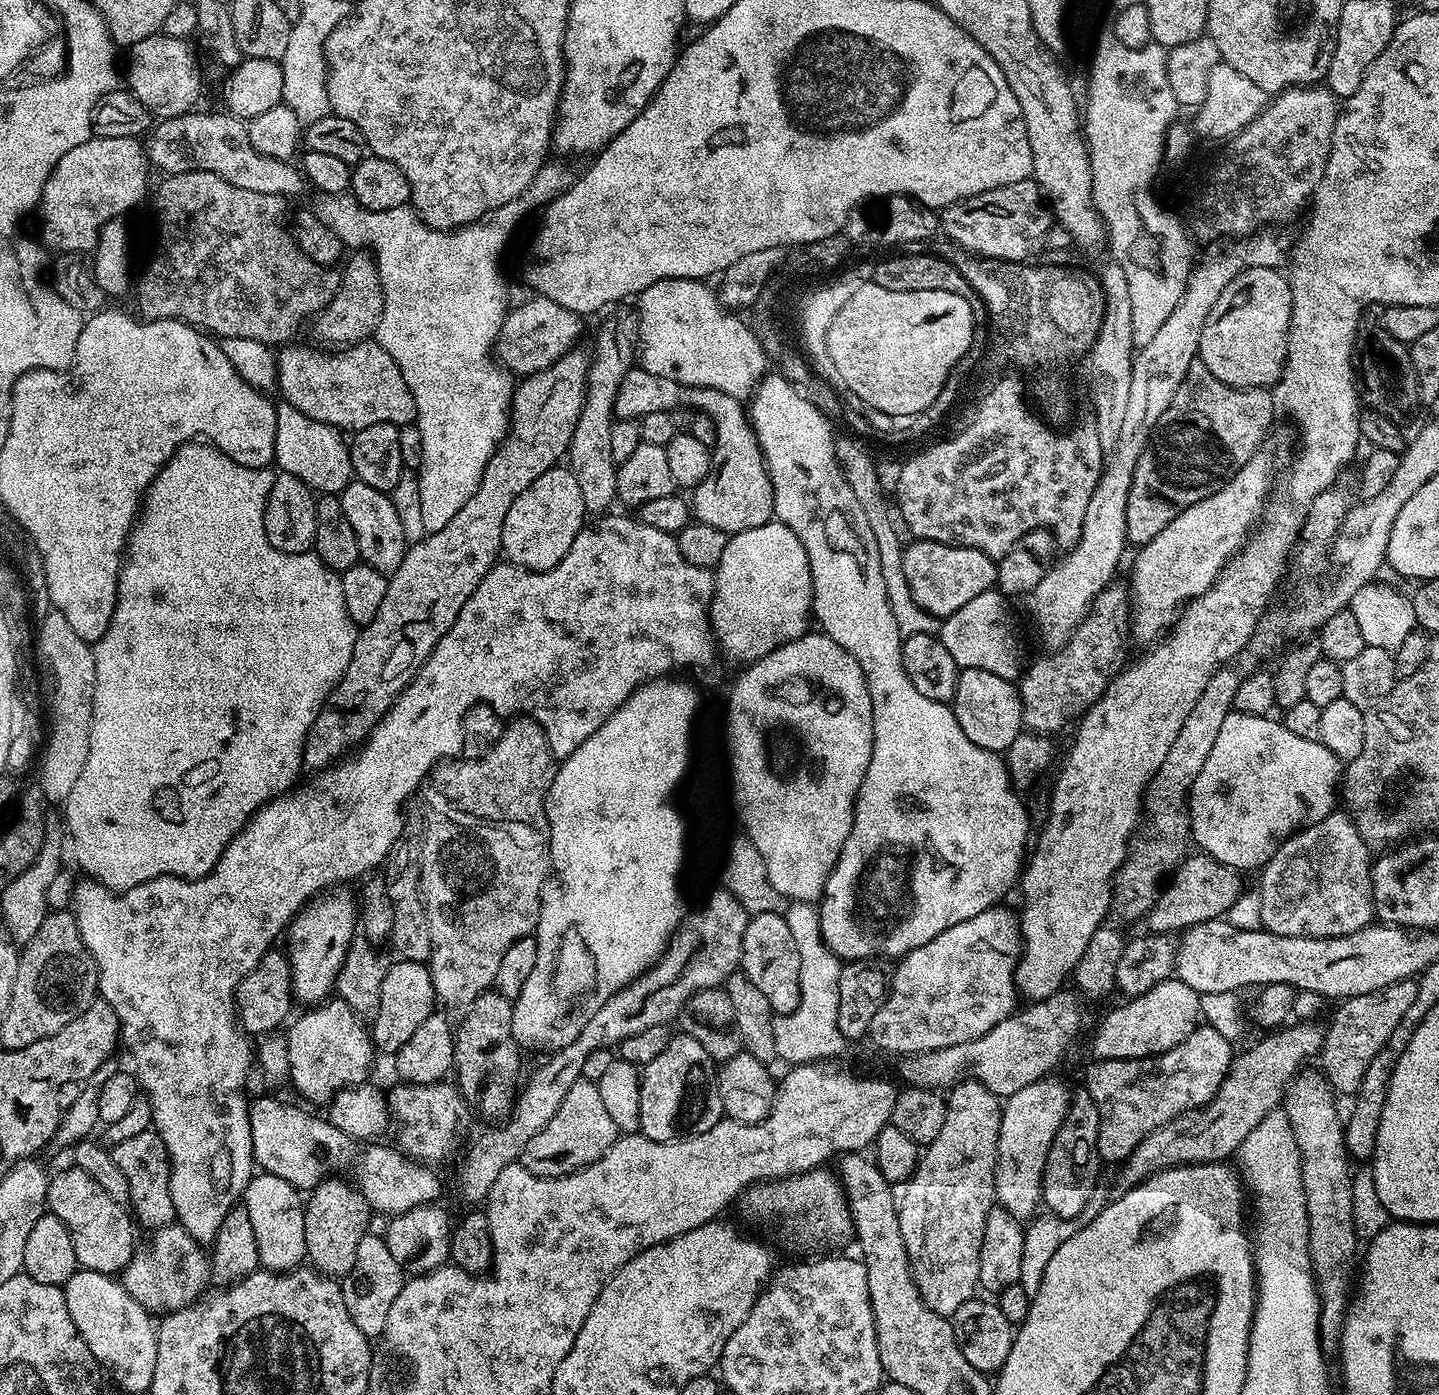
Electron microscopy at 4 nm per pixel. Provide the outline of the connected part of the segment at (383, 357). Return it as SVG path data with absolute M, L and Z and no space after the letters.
M367 339L361 340L359 344L349 344L339 350L321 350L316 346L288 347L292 346L281 347L276 356L278 391L280 390L284 402L308 416L310 420L329 424L348 434L366 430L366 426L374 426L377 422L399 426L415 421L414 394L410 394L410 386L406 386L406 378L402 378L402 370L398 370L394 358L390 358L390 354L386 354L386 350L380 344Z

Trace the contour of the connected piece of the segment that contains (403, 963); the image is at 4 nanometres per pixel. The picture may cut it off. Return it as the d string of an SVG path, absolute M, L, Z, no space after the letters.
M402 959L389 963L386 978L382 978L382 1003L378 1006L378 1014L370 1022L375 1051L395 1054L399 1048L406 1046L406 1042L410 1042L410 1037L418 1031L418 1026L432 1016L437 1004L436 987L427 963Z

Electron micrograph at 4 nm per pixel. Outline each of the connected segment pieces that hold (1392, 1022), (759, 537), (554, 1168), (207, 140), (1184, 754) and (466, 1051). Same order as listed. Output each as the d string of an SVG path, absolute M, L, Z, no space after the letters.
M1399 980L1390 986L1382 986L1382 990L1370 990L1370 994L1358 994L1343 1001L1340 1008L1326 1024L1324 1046L1318 1057L1319 1067L1325 1078L1337 1093L1354 1094L1358 1086L1362 1086L1362 1077L1370 1062L1374 1062L1374 1054L1386 1046L1390 1034L1394 1034L1394 1026L1402 1022L1402 1014L1410 1010L1410 1002L1414 1002L1417 981Z
M769 522L754 530L738 532L728 537L726 550L714 569L716 585L712 591L712 601L708 607L708 623L712 626L714 639L719 651L736 660L751 662L770 654L783 644L789 644L809 631L812 610L812 575L810 562L798 534L790 526L779 522Z
M581 1078L574 1082L574 1086L570 1086L566 1098L562 1098L562 1106L558 1106L558 1114L554 1114L554 1118L550 1118L550 1122L546 1122L546 1126L542 1126L542 1130L538 1130L538 1134L534 1134L530 1142L526 1142L526 1150L520 1155L519 1163L524 1164L526 1170L530 1170L535 1176L565 1176L602 1158L602 1154L610 1150L616 1139L618 1139L618 1130L602 1102L602 1094L598 1094L596 1081Z
M193 110L175 116L169 120L161 119L147 133L146 151L149 165L153 169L161 168L161 173L173 172L209 172L218 174L242 190L254 190L257 194L274 194L291 198L306 188L304 173L295 163L278 158L266 158L250 146L248 125L240 117L227 111L200 112Z
M1264 626L1257 628L1255 634L1248 639L1247 649L1241 652L1237 659L1231 661L1230 666L1219 668L1210 678L1210 682L1206 682L1202 698L1198 698L1197 704L1190 710L1190 715L1186 718L1182 730L1178 730L1162 766L1158 766L1154 778L1150 778L1146 786L1142 805L1142 812L1146 817L1144 833L1142 828L1139 835L1131 841L1124 865L1116 874L1112 890L1112 908L1120 911L1128 920L1136 920L1139 916L1140 919L1147 917L1162 887L1160 875L1163 872L1171 873L1189 851L1189 791L1194 786L1194 778L1198 778L1199 772L1202 771L1206 754L1210 754L1218 733L1222 730L1222 722L1226 722L1228 713L1232 711L1234 690L1242 686L1245 674L1251 669L1252 660L1260 659L1276 644L1275 636L1267 632L1266 628Z
M489 990L478 994L474 998L472 1009L464 1013L455 1029L456 1045L454 1046L454 1080L458 1085L464 1103L473 1113L476 1112L488 1122L503 1122L512 1115L512 1110L518 1095L516 1079L520 1076L520 1055L522 1049L512 1037L512 1005L513 1001L507 1000L502 993Z

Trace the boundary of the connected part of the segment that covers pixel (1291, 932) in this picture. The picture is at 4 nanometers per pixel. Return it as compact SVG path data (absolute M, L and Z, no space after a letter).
M1333 810L1329 816L1322 818L1317 824L1307 825L1295 832L1278 846L1278 850L1268 859L1264 865L1260 876L1260 902L1258 901L1258 920L1267 931L1279 936L1313 936L1314 938L1334 938L1342 934L1354 934L1354 930L1362 930L1373 923L1376 916L1376 903L1372 900L1372 874L1370 871L1369 844L1364 841L1362 834L1354 826L1354 822L1349 818L1348 813L1343 810Z

